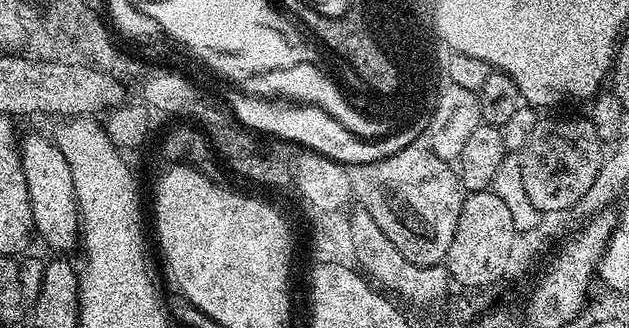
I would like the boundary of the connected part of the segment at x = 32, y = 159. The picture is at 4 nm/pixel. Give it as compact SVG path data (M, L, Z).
M32 133L28 138L23 138L20 145L20 162L22 171L26 175L26 187L30 191L30 211L32 212L32 228L35 236L40 237L52 249L57 249L57 254L68 255L72 248L81 244L80 236L80 209L76 206L76 192L74 191L74 175L70 175L70 165L66 163L66 155L56 145L51 136L39 137Z

